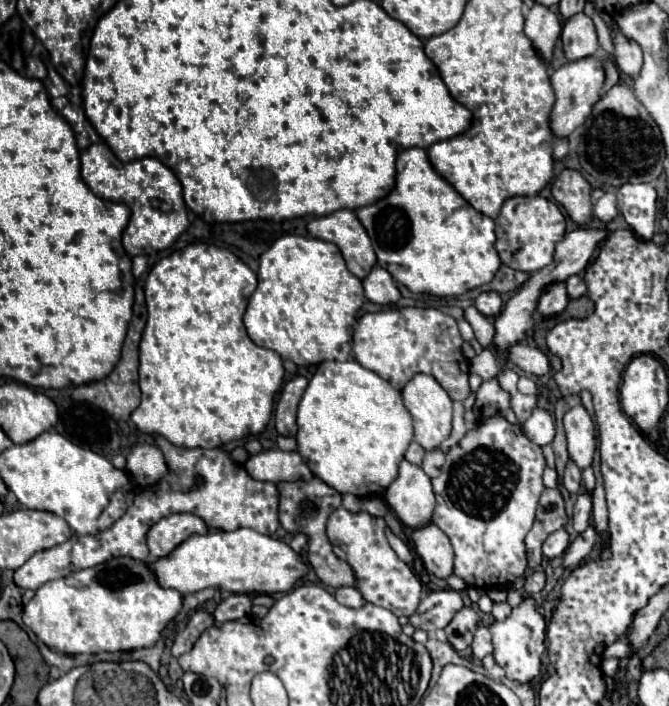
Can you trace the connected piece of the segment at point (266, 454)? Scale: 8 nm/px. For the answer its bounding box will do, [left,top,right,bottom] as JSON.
[245,451,313,483]

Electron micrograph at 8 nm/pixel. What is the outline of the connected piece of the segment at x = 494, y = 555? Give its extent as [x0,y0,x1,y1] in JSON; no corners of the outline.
[433,417,545,589]

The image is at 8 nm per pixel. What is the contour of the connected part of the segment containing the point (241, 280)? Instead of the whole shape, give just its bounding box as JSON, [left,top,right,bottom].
[131,243,285,447]

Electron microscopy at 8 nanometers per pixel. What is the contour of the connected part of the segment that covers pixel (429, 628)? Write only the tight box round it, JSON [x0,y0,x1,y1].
[409,589,463,633]

